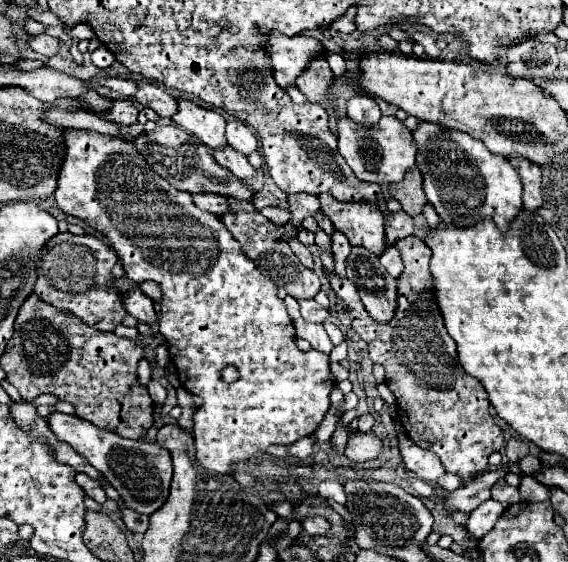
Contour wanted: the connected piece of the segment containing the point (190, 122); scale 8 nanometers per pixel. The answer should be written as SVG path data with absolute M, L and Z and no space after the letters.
M177 96L177 112L173 114L173 122L187 132L195 134L205 146L219 150L227 146L225 140L225 118L213 110L205 110L193 100L185 96Z

